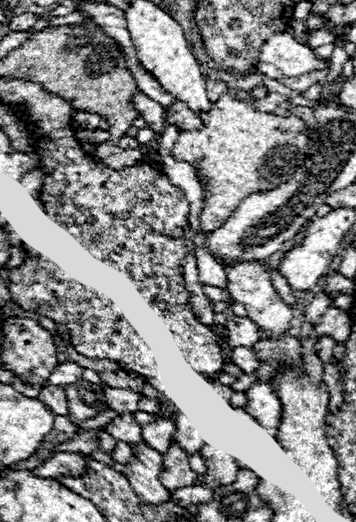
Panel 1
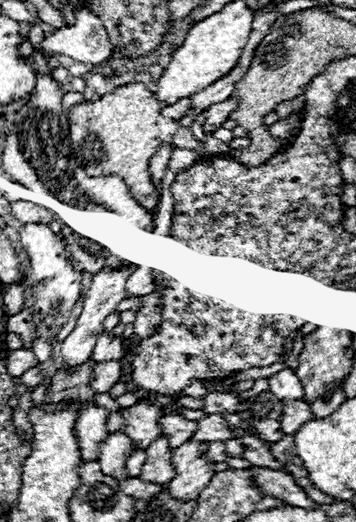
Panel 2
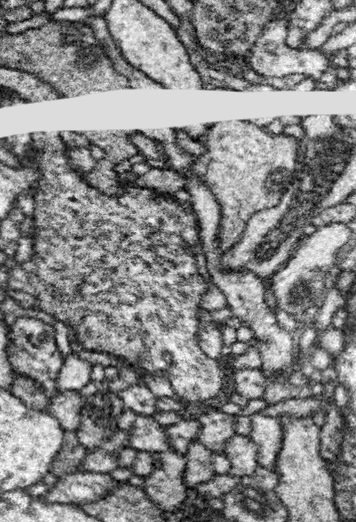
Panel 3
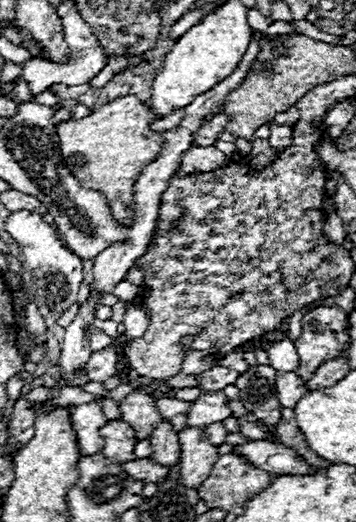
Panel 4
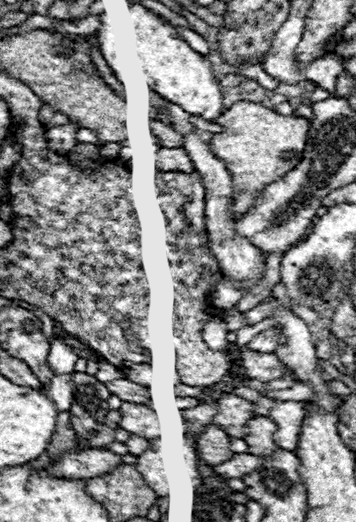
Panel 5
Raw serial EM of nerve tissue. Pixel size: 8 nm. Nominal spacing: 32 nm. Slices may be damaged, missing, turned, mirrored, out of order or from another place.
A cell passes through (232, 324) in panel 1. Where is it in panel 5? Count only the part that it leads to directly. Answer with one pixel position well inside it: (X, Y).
(268, 341)

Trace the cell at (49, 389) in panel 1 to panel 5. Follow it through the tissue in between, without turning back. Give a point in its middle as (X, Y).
(62, 393)

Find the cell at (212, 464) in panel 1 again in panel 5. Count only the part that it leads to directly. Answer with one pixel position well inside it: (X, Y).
(262, 431)

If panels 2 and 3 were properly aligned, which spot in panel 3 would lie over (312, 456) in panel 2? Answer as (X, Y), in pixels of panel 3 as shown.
(42, 449)

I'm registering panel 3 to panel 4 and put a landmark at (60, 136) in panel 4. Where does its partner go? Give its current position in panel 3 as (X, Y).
(296, 150)

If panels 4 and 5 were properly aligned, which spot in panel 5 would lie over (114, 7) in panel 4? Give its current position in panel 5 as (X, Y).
(257, 17)

